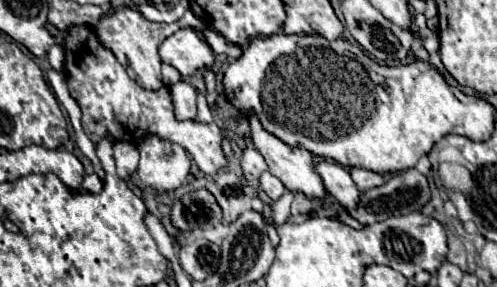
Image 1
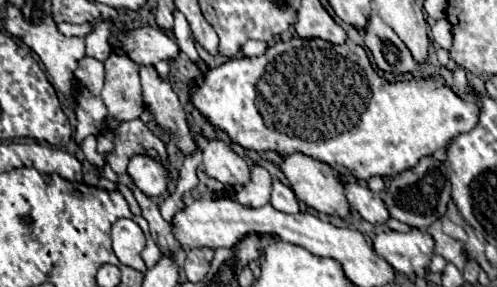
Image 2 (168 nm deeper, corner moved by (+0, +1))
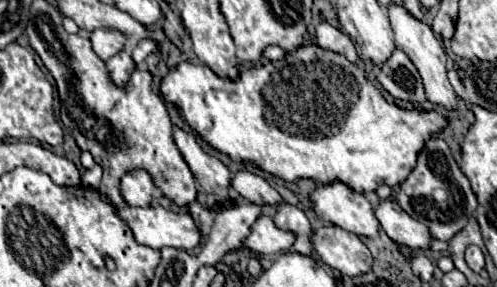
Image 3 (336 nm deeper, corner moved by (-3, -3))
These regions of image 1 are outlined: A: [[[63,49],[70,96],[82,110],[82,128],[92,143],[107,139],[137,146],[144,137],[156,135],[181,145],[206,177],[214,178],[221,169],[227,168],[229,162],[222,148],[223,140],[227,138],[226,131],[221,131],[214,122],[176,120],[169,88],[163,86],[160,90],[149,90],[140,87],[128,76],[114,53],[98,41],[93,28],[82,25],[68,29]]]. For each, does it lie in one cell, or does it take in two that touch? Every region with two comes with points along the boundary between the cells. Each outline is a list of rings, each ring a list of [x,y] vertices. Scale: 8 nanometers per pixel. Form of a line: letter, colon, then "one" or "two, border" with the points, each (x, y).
A: one

